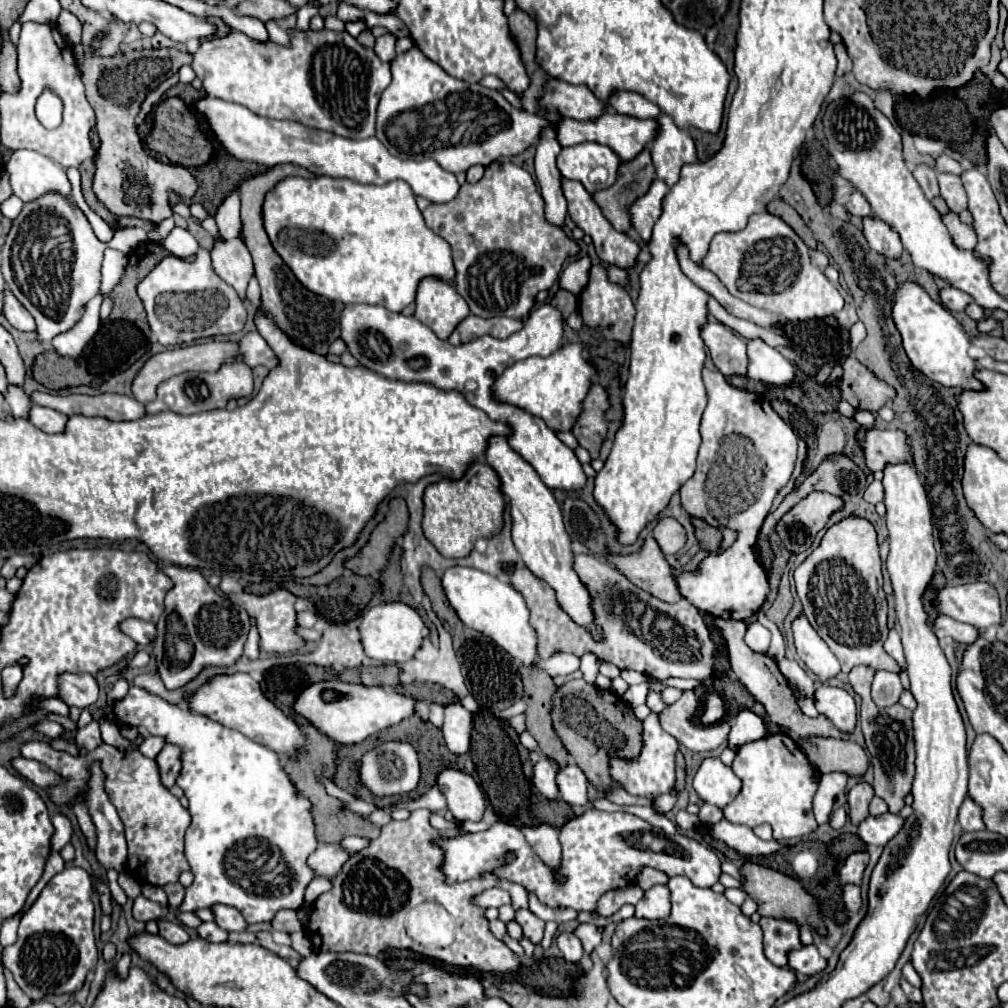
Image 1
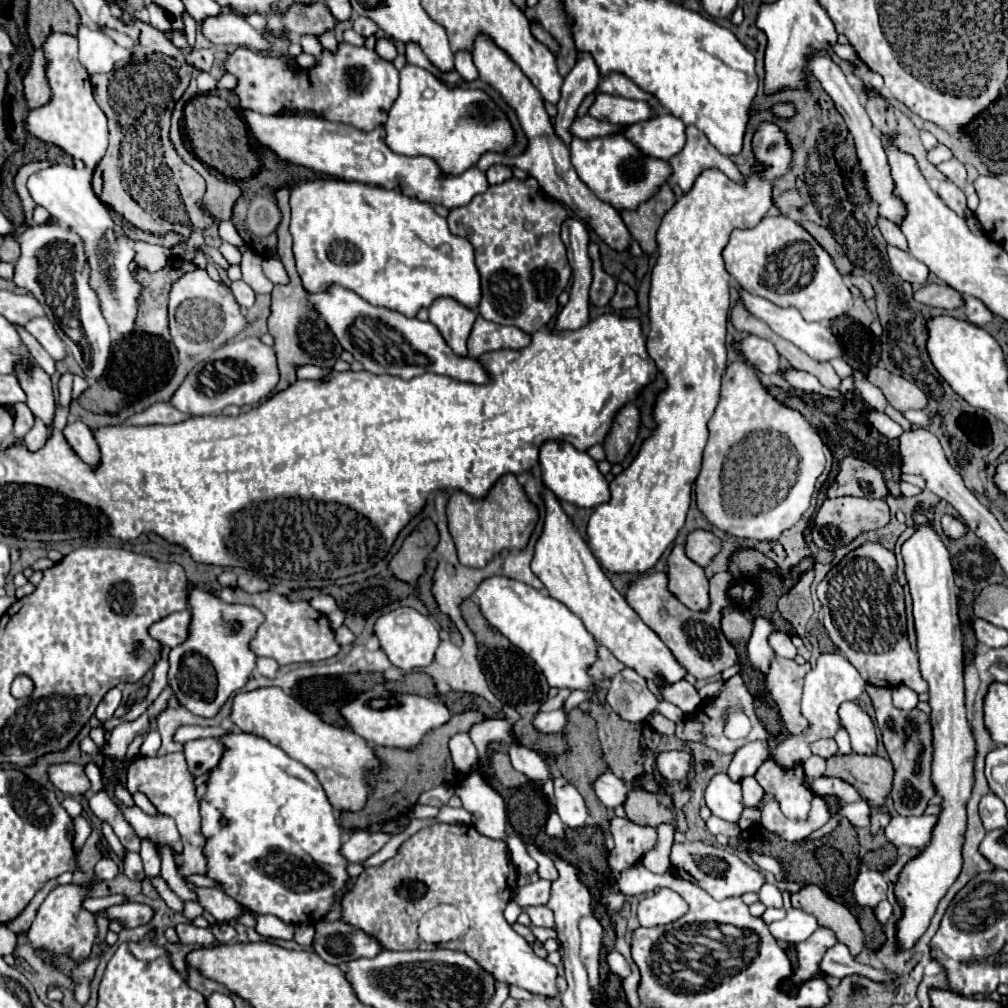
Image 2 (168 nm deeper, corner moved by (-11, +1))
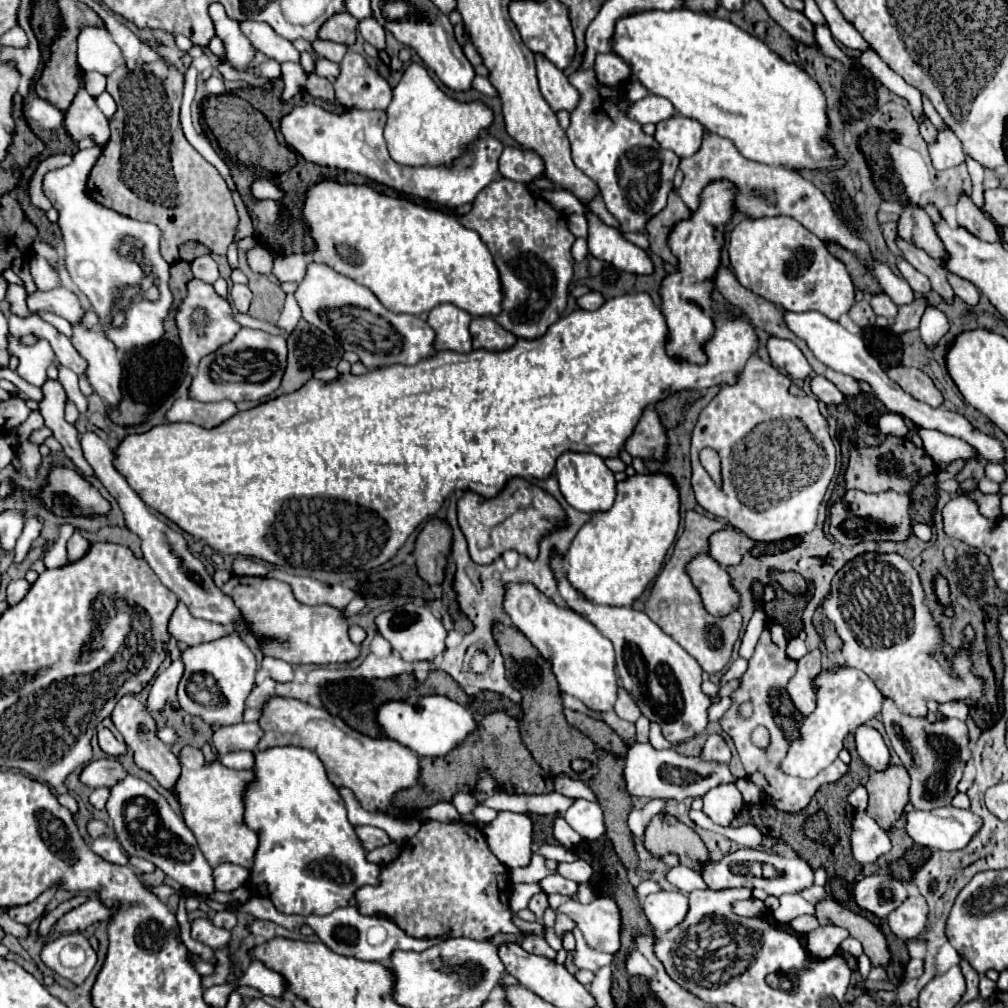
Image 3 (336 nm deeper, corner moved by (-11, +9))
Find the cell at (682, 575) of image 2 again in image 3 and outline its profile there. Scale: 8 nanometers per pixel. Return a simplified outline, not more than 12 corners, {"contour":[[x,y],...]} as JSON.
{"contour":[[702,554],[688,564],[712,616],[740,608],[732,578],[714,558]]}

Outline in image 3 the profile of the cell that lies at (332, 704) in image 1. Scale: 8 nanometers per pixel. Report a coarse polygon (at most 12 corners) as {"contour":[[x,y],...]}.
{"contour":[[446,696],[388,702],[384,734],[418,756],[442,758],[480,730]]}

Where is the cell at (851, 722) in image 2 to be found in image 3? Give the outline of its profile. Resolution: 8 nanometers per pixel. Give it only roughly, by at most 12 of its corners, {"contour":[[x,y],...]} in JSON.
{"contour":[[872,726],[856,730],[858,756],[868,768],[890,766],[890,750]]}

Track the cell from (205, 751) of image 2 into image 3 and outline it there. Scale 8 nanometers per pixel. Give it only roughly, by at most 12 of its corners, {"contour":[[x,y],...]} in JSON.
{"contour":[[240,722],[214,730],[220,754],[256,750],[262,728]]}

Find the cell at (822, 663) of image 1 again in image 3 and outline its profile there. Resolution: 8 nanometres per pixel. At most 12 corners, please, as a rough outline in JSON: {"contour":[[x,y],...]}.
{"contour":[[824,670],[780,770],[814,778],[884,696],[862,670]]}

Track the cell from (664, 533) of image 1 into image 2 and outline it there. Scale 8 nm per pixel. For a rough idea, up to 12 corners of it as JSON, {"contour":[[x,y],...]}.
{"contour":[[706,530],[686,536],[686,556],[706,566],[720,550],[720,540]]}

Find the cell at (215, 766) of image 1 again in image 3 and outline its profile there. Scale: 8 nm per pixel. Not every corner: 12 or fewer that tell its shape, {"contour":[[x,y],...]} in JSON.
{"contour":[[254,752],[248,888],[330,914],[378,884],[316,754]]}

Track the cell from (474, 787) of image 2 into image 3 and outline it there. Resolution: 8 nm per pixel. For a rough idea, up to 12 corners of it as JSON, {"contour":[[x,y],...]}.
{"contour":[[498,812],[484,836],[508,868],[532,858],[532,818]]}

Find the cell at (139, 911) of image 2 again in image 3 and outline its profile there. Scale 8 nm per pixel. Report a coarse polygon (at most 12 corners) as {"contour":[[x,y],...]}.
{"contour":[[98,898],[66,912],[54,930],[82,932],[86,926],[108,920],[112,908]]}

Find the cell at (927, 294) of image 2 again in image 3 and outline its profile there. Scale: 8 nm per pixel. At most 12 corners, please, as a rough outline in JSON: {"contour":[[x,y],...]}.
{"contour":[[916,298],[912,306],[902,306],[894,318],[896,334],[916,330],[920,314],[928,302]]}

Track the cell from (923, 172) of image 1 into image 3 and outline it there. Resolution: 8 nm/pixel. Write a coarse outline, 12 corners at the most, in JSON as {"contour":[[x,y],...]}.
{"contour":[[968,196],[958,200],[958,224],[984,242],[998,240],[996,228]]}

